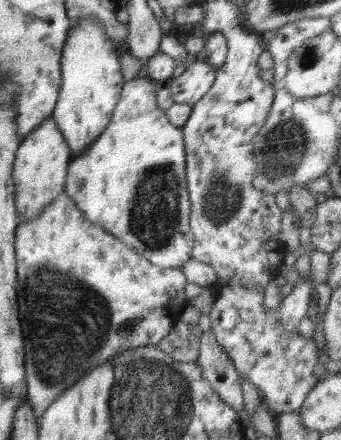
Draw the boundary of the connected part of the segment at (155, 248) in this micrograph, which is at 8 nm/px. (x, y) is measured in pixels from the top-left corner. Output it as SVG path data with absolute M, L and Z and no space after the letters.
M138 75L124 82L119 101L113 110L113 114L111 114L111 120L109 120L109 124L105 126L105 130L101 132L101 136L97 137L97 139L93 141L93 144L89 144L83 154L79 154L79 156L75 156L75 158L70 158L69 166L67 166L64 191L69 198L75 200L77 207L83 212L85 218L103 227L107 233L114 235L117 239L121 239L125 244L131 246L133 250L144 255L153 265L164 268L179 268L185 265L185 262L192 259L191 252L194 244L189 225L191 205L188 198L186 180L185 144L182 128L175 127L175 125L171 124L167 119L167 114L165 114L166 110L163 110L163 108L157 105L156 93L160 86L161 84L153 79L145 79Z

